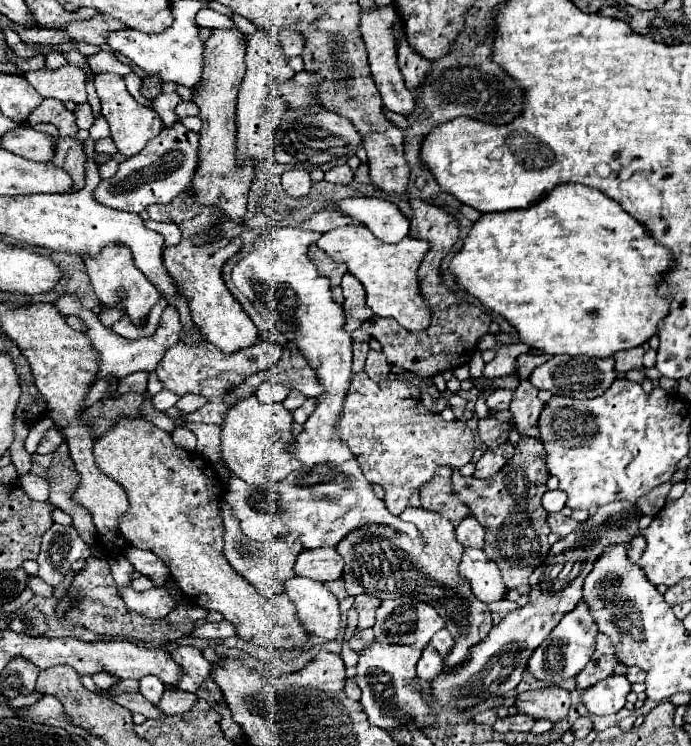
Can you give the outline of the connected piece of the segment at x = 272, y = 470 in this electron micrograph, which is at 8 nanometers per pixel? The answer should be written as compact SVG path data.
M253 397L239 401L227 411L221 425L221 457L227 467L245 483L263 487L273 481L285 479L291 471L301 469L301 461L293 461L293 415L281 403L265 405Z

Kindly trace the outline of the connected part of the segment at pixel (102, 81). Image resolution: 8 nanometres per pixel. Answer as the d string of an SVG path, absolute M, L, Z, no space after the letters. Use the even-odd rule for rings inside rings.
M103 73L94 76L94 85L97 94L100 98L101 113L103 117L107 119L109 127L111 127L111 137L119 149L119 153L127 155L127 157L133 157L137 155L153 137L157 137L163 129L163 121L161 117L151 109L151 107L145 107L145 105L139 105L127 91L125 87L125 81L121 75L115 75L115 73Z

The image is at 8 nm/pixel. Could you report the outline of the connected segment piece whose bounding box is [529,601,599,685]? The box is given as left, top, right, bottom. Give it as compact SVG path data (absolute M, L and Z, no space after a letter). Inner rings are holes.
M579 601L579 605L559 621L559 625L551 631L551 635L543 641L543 645L539 645L539 649L535 649L535 653L529 659L529 671L547 685L575 677L589 663L589 659L595 651L597 633L599 633L599 629L589 613L589 605L585 601Z

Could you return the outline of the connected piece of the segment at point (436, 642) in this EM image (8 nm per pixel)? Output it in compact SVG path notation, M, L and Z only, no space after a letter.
M441 629L439 633L435 633L435 635L433 635L431 643L433 643L433 647L439 651L439 655L445 659L445 657L447 657L447 653L451 651L451 645L453 645L453 637L447 633L447 629Z

